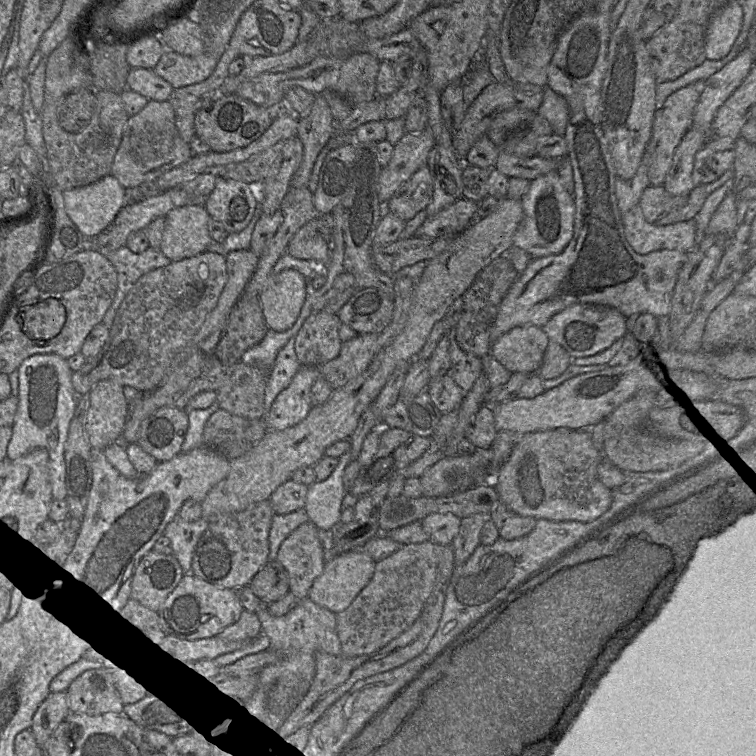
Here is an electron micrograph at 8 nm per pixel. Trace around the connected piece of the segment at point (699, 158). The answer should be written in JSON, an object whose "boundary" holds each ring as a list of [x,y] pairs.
{"boundary":[[[706,145],[700,149],[694,160],[692,181],[695,187],[713,182],[733,167],[734,149],[715,150]]]}

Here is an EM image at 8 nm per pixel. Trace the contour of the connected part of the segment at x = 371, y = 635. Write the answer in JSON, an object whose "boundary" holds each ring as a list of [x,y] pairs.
{"boundary":[[[430,540],[403,545],[389,557],[375,563],[374,574],[369,583],[345,610],[336,614],[336,633],[342,655],[355,657],[373,653],[413,625],[420,616],[435,583],[438,558],[434,546]]]}

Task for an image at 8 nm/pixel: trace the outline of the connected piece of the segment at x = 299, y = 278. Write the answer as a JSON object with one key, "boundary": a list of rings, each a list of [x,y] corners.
{"boundary":[[[286,269],[269,276],[259,293],[264,320],[269,329],[283,332],[294,325],[305,301],[306,284],[306,277],[294,269]]]}

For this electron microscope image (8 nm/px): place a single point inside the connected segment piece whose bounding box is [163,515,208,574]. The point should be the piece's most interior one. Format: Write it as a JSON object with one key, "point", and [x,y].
{"point":[184,536]}

